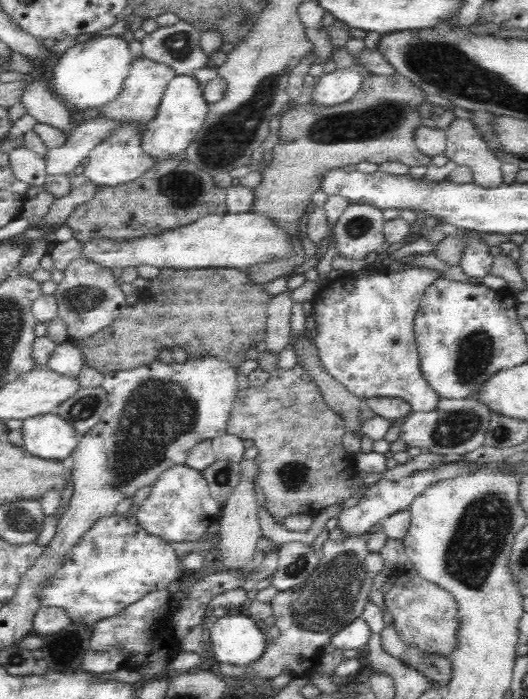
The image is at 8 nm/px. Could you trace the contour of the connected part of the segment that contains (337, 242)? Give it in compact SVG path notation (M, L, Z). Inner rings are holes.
M352 203L334 226L334 247L350 261L365 259L384 244L382 209Z

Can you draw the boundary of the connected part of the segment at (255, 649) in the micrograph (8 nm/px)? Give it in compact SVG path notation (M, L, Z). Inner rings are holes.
M230 614L219 618L211 628L215 659L234 666L251 666L263 657L269 639L263 626L249 615Z

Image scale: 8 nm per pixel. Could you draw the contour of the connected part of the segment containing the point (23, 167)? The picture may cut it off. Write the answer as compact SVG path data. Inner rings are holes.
M23 144L8 151L9 163L15 177L30 186L45 184L46 171L43 155L26 148Z

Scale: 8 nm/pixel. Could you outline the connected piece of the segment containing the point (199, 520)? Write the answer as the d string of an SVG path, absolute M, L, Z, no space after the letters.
M178 464L165 470L152 485L148 498L139 505L136 518L138 524L153 536L164 541L198 541L217 518L219 503L211 497L209 486L201 471L186 464Z

